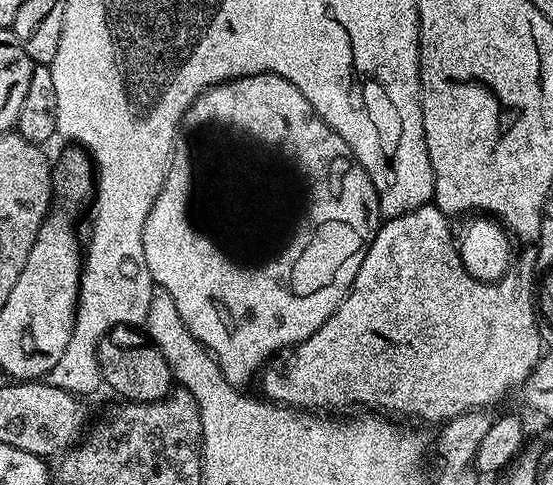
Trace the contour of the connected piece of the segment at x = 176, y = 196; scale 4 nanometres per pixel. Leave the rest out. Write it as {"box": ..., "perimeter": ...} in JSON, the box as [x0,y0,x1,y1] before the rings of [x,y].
{"box":[144,74,379,388],"perimeter":[[[253,74],[232,78],[202,91],[183,114],[174,139],[170,164],[166,167],[166,179],[144,224],[144,260],[148,264],[148,272],[154,278],[155,287],[166,289],[172,296],[189,332],[204,349],[214,355],[228,384],[242,388],[277,350],[282,350],[285,346],[297,346],[305,338],[312,336],[312,332],[316,332],[316,328],[320,328],[320,324],[324,324],[328,316],[332,316],[332,312],[336,312],[356,280],[356,272],[360,272],[360,264],[379,225],[378,193],[368,172],[364,172],[362,165],[351,154],[348,144],[314,111],[312,104],[304,100],[296,84],[275,74]]]}

